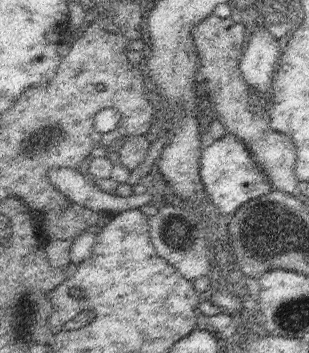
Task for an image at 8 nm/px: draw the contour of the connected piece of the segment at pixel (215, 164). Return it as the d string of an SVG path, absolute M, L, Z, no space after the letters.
M228 133L204 149L202 178L210 198L217 204L222 214L230 219L231 215L235 215L243 207L243 204L249 203L256 197L269 195L275 190L271 178L253 155L248 143L237 135Z

